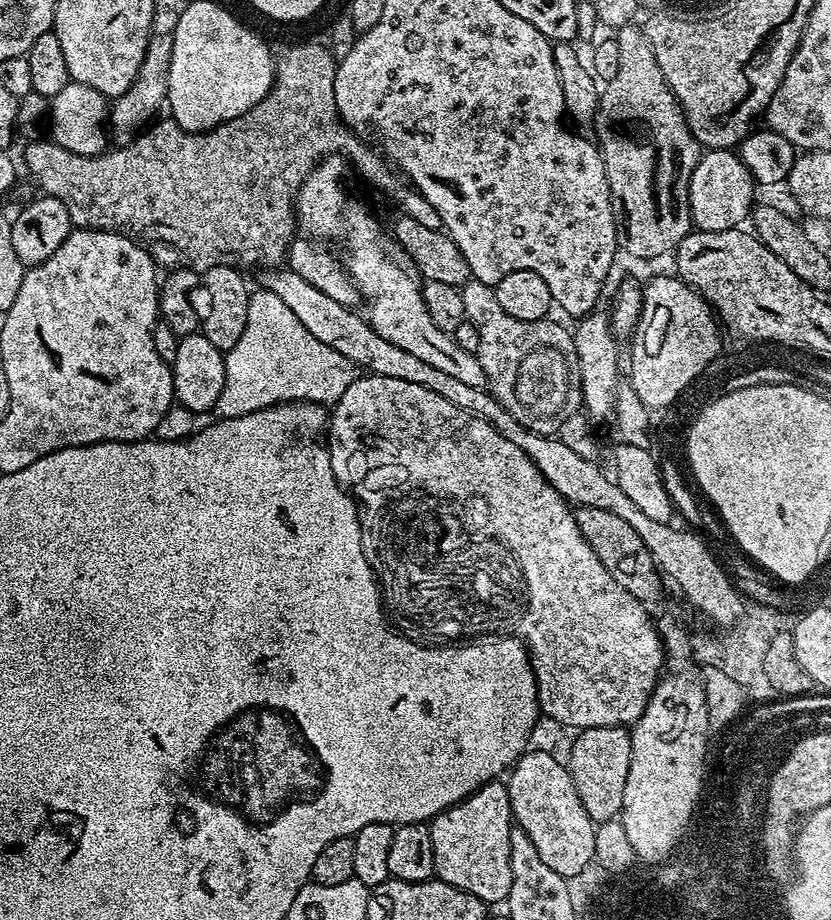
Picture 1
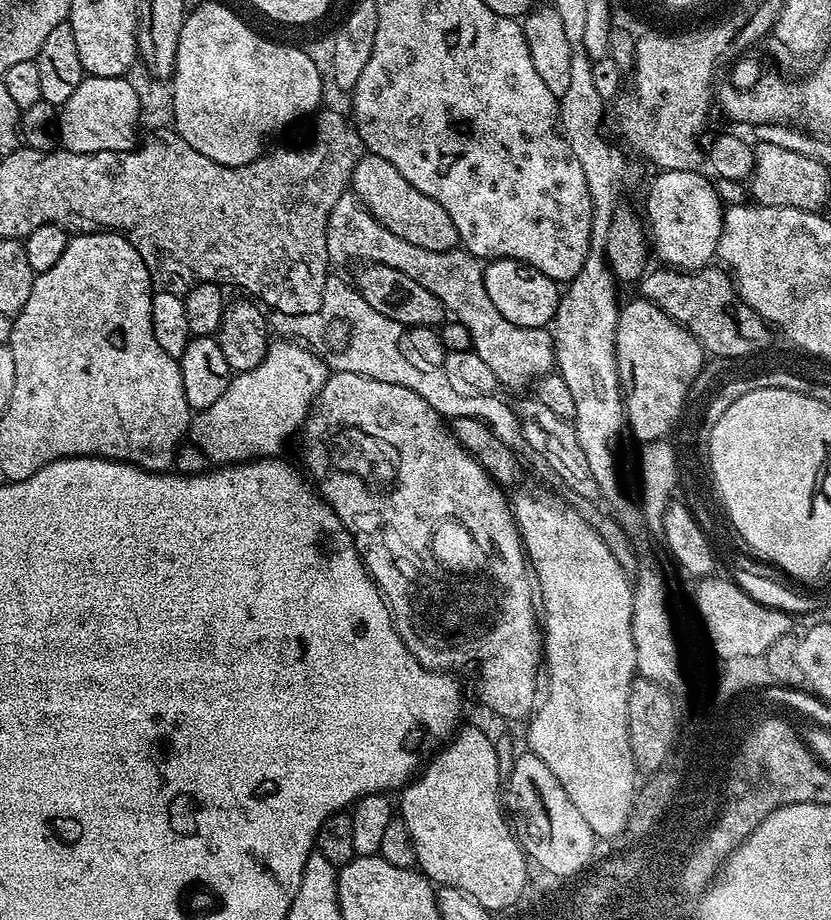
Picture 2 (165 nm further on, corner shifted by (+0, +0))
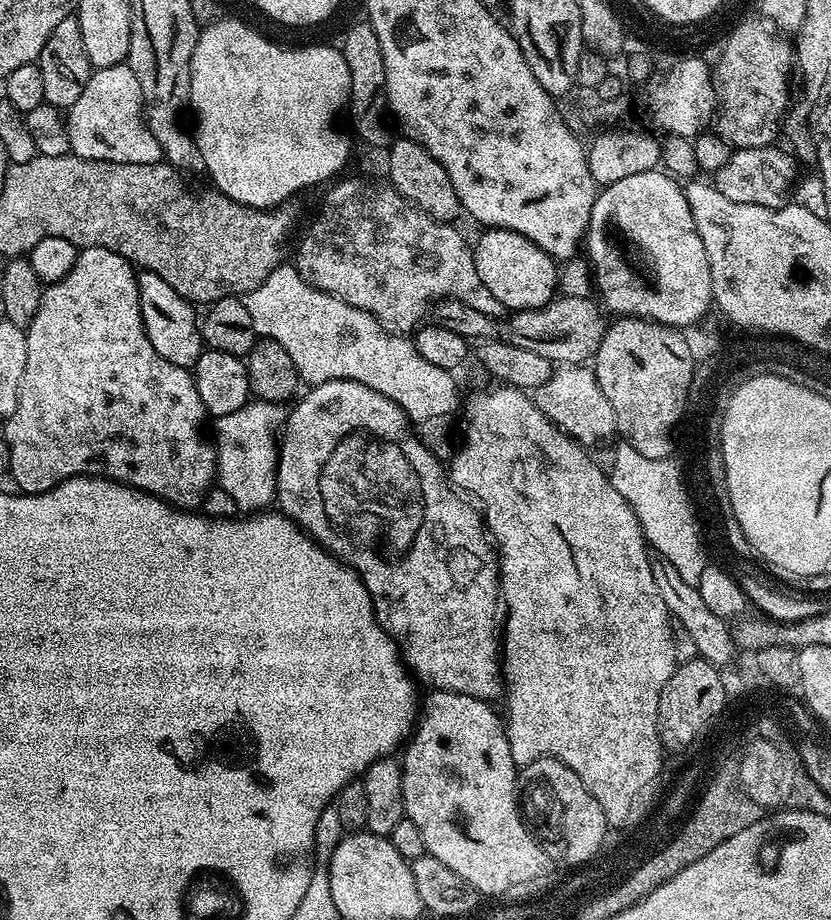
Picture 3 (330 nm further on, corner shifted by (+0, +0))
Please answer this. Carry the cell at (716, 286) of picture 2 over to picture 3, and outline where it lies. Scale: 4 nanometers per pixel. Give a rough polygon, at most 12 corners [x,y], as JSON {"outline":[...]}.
{"outline":[[592,298],[487,316],[437,299],[435,319],[469,342],[509,340],[556,366],[587,365],[606,327]]}

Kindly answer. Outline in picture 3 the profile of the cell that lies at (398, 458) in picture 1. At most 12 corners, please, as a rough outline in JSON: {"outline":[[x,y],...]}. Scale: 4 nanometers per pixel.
{"outline":[[307,389],[275,503],[421,685],[495,701],[498,557],[408,415]]}

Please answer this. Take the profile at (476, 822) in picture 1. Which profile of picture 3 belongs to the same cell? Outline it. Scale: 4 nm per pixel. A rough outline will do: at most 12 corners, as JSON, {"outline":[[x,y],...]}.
{"outline":[[423,697],[403,749],[425,853],[487,889],[542,862],[487,700]]}

